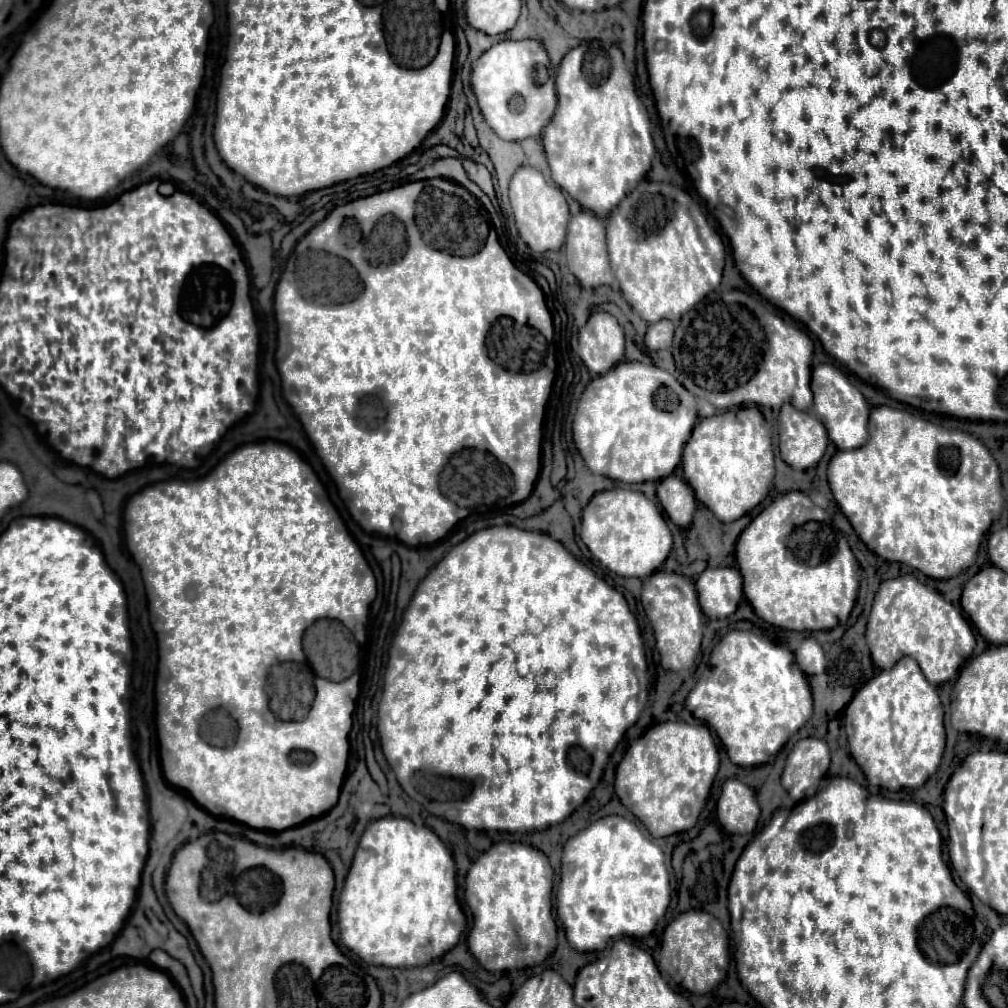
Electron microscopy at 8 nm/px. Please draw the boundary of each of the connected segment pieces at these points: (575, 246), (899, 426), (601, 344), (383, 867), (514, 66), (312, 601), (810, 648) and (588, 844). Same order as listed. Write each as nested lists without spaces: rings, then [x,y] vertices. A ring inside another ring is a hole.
[[[580,211],[574,215],[568,223],[568,235],[566,235],[566,245],[564,245],[568,269],[574,273],[574,277],[582,283],[582,287],[592,289],[598,285],[612,285],[614,283],[614,273],[608,263],[608,253],[606,253],[606,235],[604,235],[604,223],[592,213],[592,211]]]
[[[886,405],[872,409],[868,431],[870,431],[870,441],[864,447],[858,447],[858,449],[852,449],[852,451],[838,451],[830,459],[830,465],[828,465],[828,483],[830,483],[834,499],[840,505],[842,513],[848,517],[848,521],[852,523],[858,537],[866,543],[866,547],[870,551],[874,551],[876,555],[880,555],[882,559],[904,563],[904,565],[914,567],[914,569],[918,569],[920,573],[924,573],[926,577],[932,577],[932,579],[950,579],[950,577],[960,575],[964,569],[968,569],[974,563],[980,541],[990,530],[994,519],[999,517],[1000,511],[1002,511],[1004,499],[1002,499],[1000,469],[998,469],[996,461],[992,459],[988,449],[970,433],[964,433],[964,431],[958,431],[958,429],[944,429],[944,427],[940,427],[932,421],[926,421],[918,415],[912,415],[912,413],[902,411],[902,409],[892,409],[892,407],[886,407]]]
[[[594,311],[580,329],[578,341],[578,355],[592,373],[606,373],[624,359],[624,331],[610,313]]]
[[[404,817],[372,821],[340,895],[338,925],[342,943],[370,965],[418,967],[450,951],[466,927],[466,917],[456,901],[454,859],[438,835]]]
[[[500,41],[492,45],[474,65],[472,65],[472,89],[478,99],[480,111],[488,125],[500,139],[522,141],[528,137],[540,137],[542,129],[550,121],[556,109],[554,81],[546,77],[550,59],[544,47],[534,41]]]
[[[268,440],[242,445],[229,453],[210,473],[200,479],[160,481],[133,494],[124,511],[124,533],[126,533],[126,547],[133,560],[138,563],[138,567],[142,569],[142,581],[148,595],[150,621],[158,639],[158,661],[162,645],[160,677],[156,669],[155,721],[164,777],[172,785],[188,791],[194,797],[194,801],[208,813],[246,823],[252,829],[284,831],[330,811],[338,801],[340,787],[346,775],[348,747],[350,747],[348,733],[352,729],[352,711],[354,711],[354,701],[358,697],[358,675],[338,683],[316,678],[312,713],[300,719],[290,719],[290,717],[286,719],[282,715],[276,717],[270,709],[270,697],[266,695],[268,669],[274,669],[276,663],[295,663],[288,660],[288,653],[292,653],[296,661],[304,661],[302,635],[308,629],[308,625],[312,625],[312,621],[318,619],[326,617],[338,619],[354,635],[359,645],[366,643],[368,613],[376,597],[377,587],[374,574],[362,555],[358,543],[348,533],[344,521],[330,503],[312,467],[293,448],[278,441]]]
[[[808,637],[808,639],[802,641],[802,645],[796,651],[796,663],[798,663],[798,667],[806,675],[824,673],[824,669],[826,669],[826,657],[824,657],[824,651],[818,645],[816,639]]]
[[[608,815],[570,837],[564,845],[560,887],[556,893],[556,913],[566,927],[568,943],[578,951],[600,951],[614,937],[648,937],[670,905],[668,869],[662,849],[652,843],[640,827],[618,815]]]

